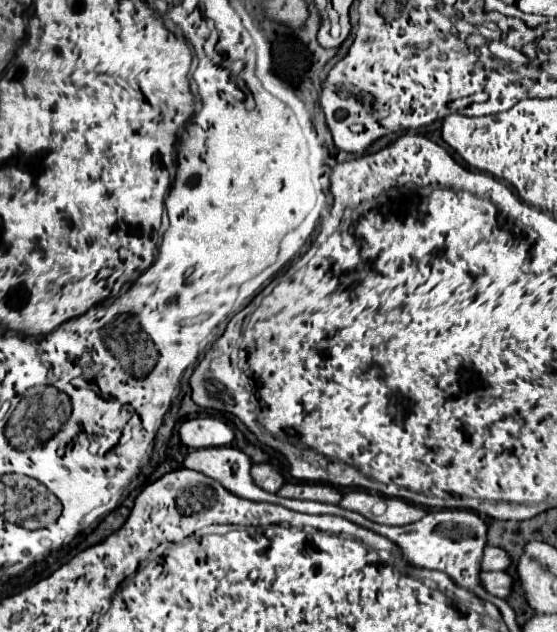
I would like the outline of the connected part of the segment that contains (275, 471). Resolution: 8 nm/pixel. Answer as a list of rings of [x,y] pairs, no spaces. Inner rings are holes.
[[[255,463],[251,467],[251,475],[259,487],[263,487],[265,491],[271,491],[271,493],[277,493],[281,489],[281,485],[285,483],[283,471],[273,463]]]

